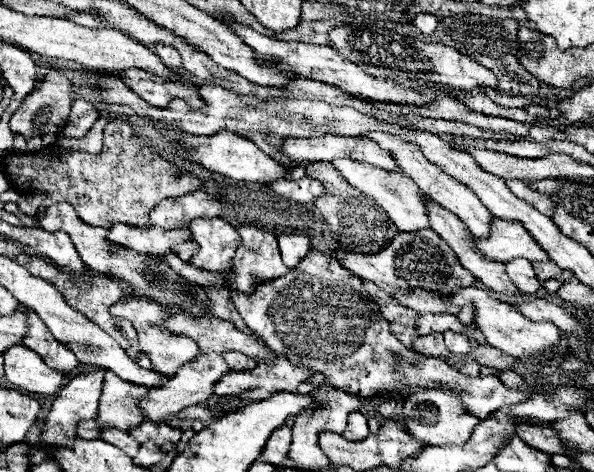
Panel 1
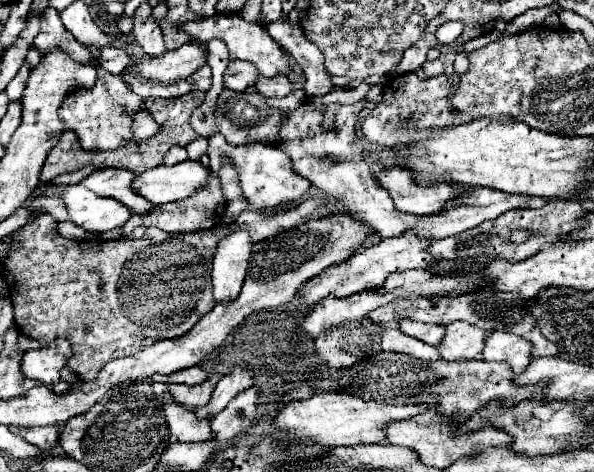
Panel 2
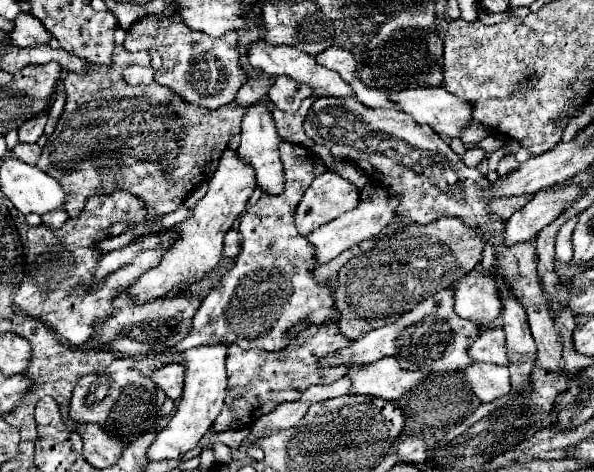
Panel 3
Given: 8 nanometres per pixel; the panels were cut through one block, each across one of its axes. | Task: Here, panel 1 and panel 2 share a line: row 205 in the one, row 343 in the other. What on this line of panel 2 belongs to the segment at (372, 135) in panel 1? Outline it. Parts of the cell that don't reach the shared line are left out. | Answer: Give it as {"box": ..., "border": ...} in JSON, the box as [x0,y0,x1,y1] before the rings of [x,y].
{"box":[436,322,486,360],"border":[[[450,322],[444,328],[446,334],[442,342],[436,346],[442,360],[460,360],[460,358],[470,360],[480,356],[482,340],[486,338],[486,332],[466,322]]]}

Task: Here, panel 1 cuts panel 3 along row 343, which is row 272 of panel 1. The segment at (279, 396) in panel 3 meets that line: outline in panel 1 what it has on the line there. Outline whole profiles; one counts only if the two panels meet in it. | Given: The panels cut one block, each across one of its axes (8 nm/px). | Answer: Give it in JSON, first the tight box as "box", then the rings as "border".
{"box":[232,250,542,420],"border":[[[316,250],[290,270],[290,274],[260,284],[250,298],[232,292],[232,300],[244,322],[270,350],[286,354],[290,362],[324,372],[336,388],[358,394],[360,398],[372,398],[388,390],[434,390],[442,384],[442,388],[436,390],[458,396],[466,410],[470,410],[468,414],[486,420],[502,406],[514,406],[542,394],[542,390],[536,388],[508,388],[496,376],[466,376],[438,358],[420,356],[416,350],[402,346],[402,342],[390,334],[388,322],[378,314],[376,302],[364,292],[362,280]]]}

